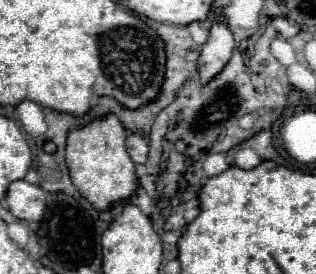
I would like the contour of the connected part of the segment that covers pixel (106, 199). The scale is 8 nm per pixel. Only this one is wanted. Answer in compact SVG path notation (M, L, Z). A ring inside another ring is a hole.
M117 116L95 120L67 136L67 166L71 180L79 194L89 200L97 210L109 210L119 200L129 200L137 192L135 164L125 148L127 130L121 128Z

